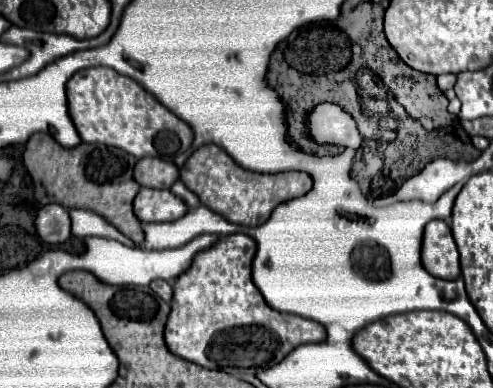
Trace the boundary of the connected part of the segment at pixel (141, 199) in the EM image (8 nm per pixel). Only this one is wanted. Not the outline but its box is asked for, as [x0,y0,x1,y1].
[132,189,188,223]

